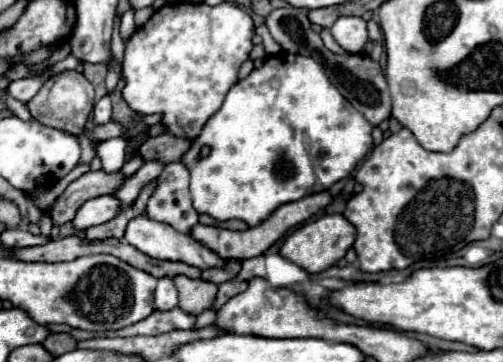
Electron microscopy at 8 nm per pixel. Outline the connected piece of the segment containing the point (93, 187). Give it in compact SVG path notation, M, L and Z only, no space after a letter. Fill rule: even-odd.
M95 170L79 176L75 182L71 182L65 192L57 198L57 202L51 208L51 218L55 224L71 222L77 214L77 210L91 198L103 196L103 194L115 194L121 184L125 184L127 176L121 174L121 170L107 174L105 170Z

